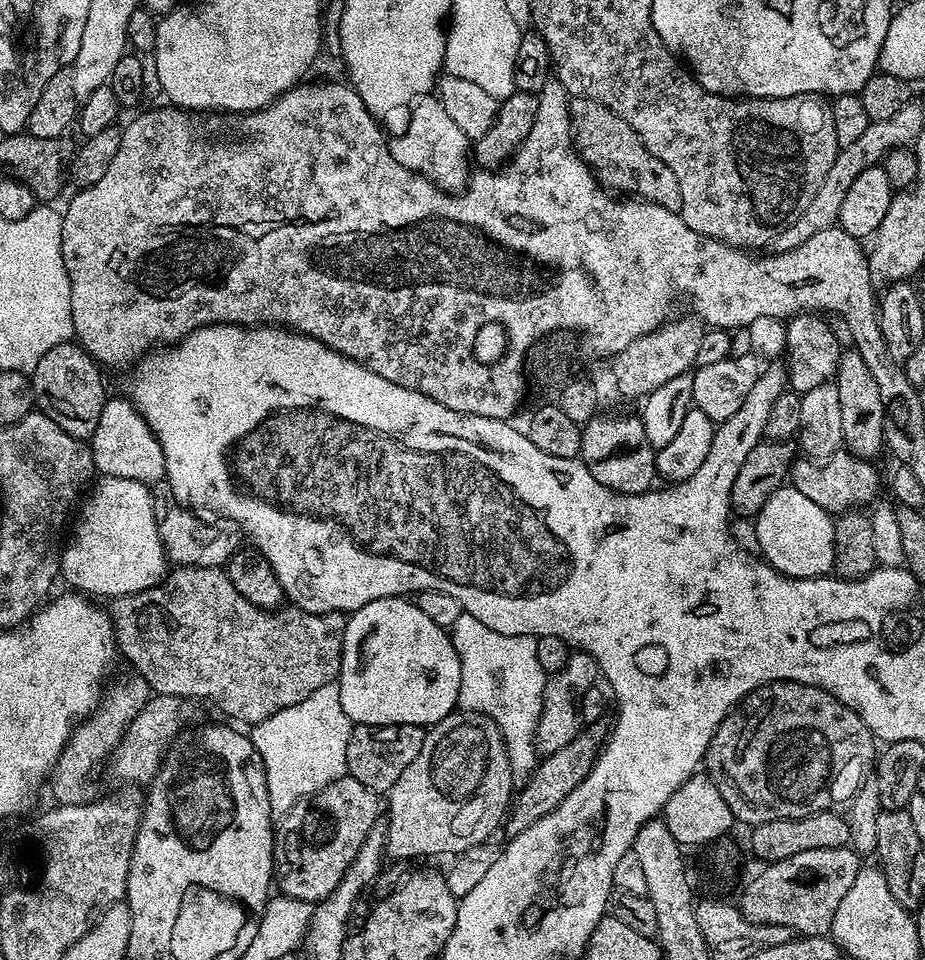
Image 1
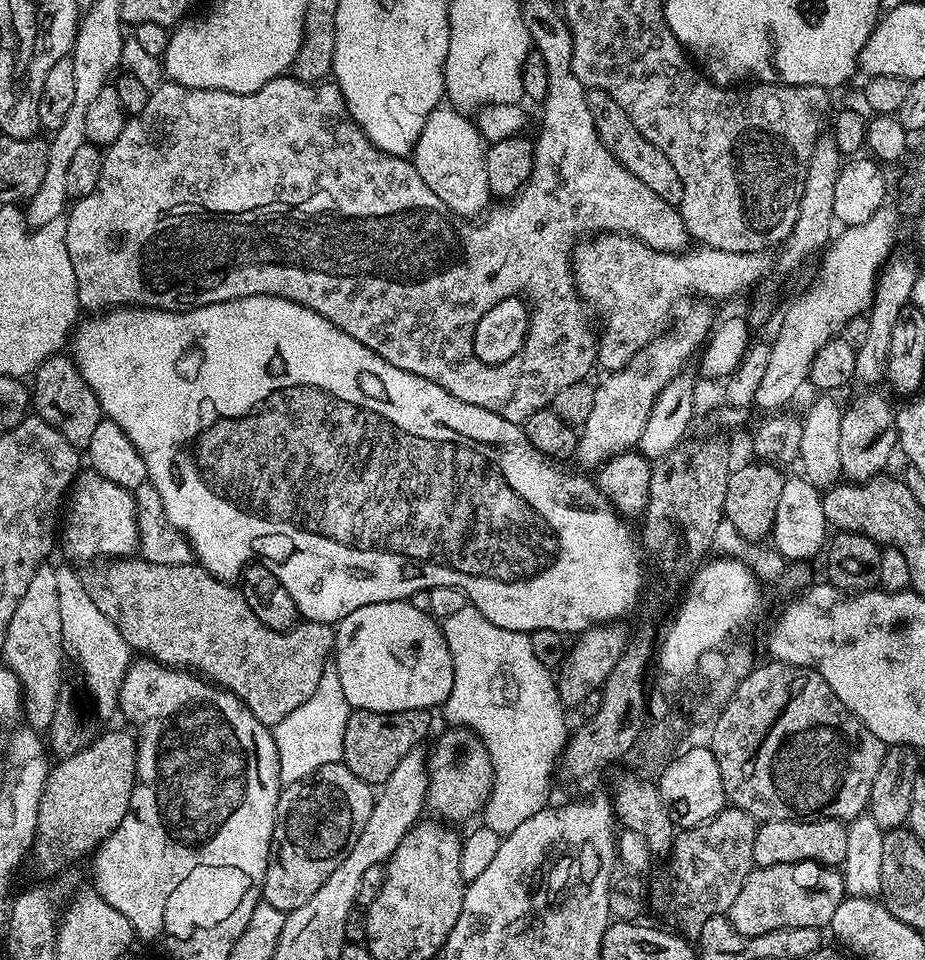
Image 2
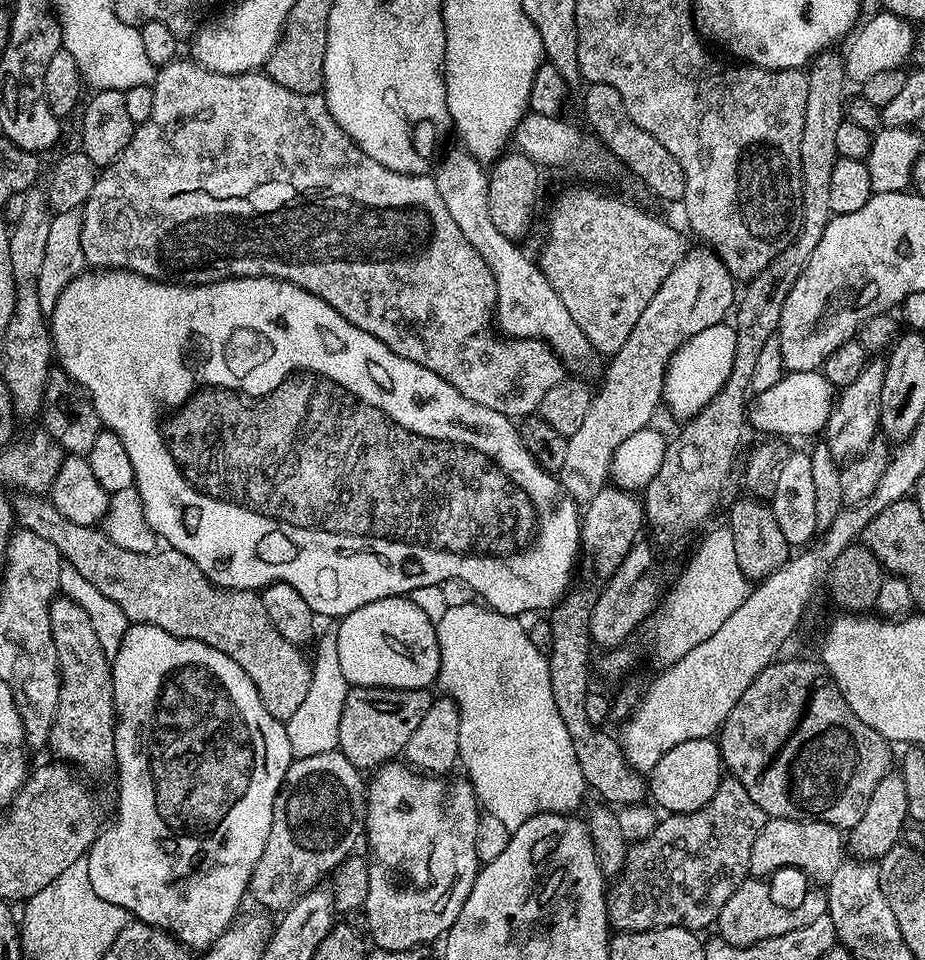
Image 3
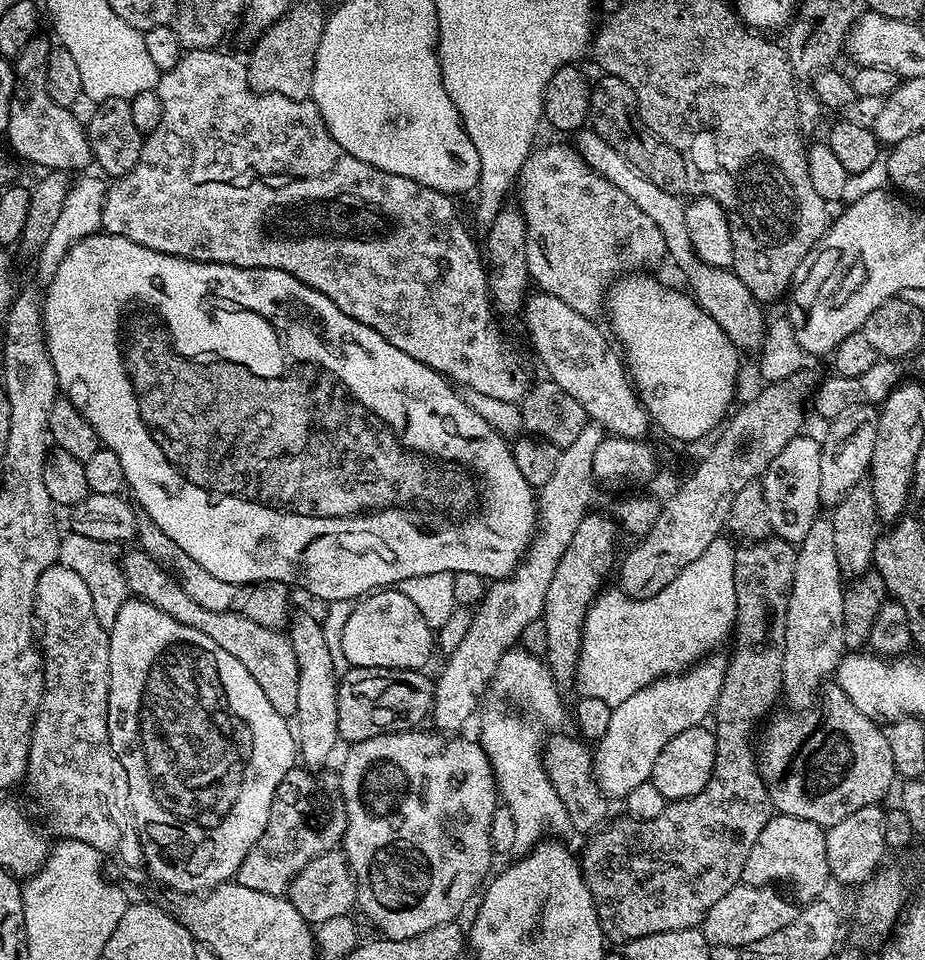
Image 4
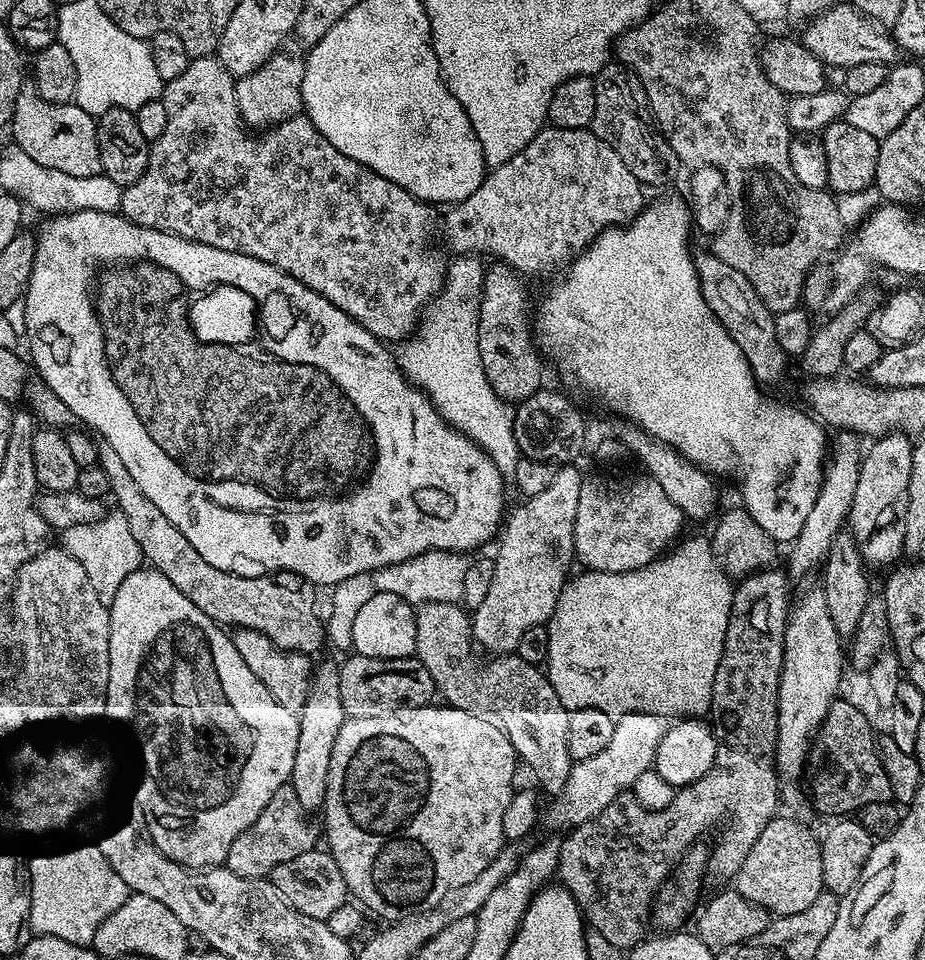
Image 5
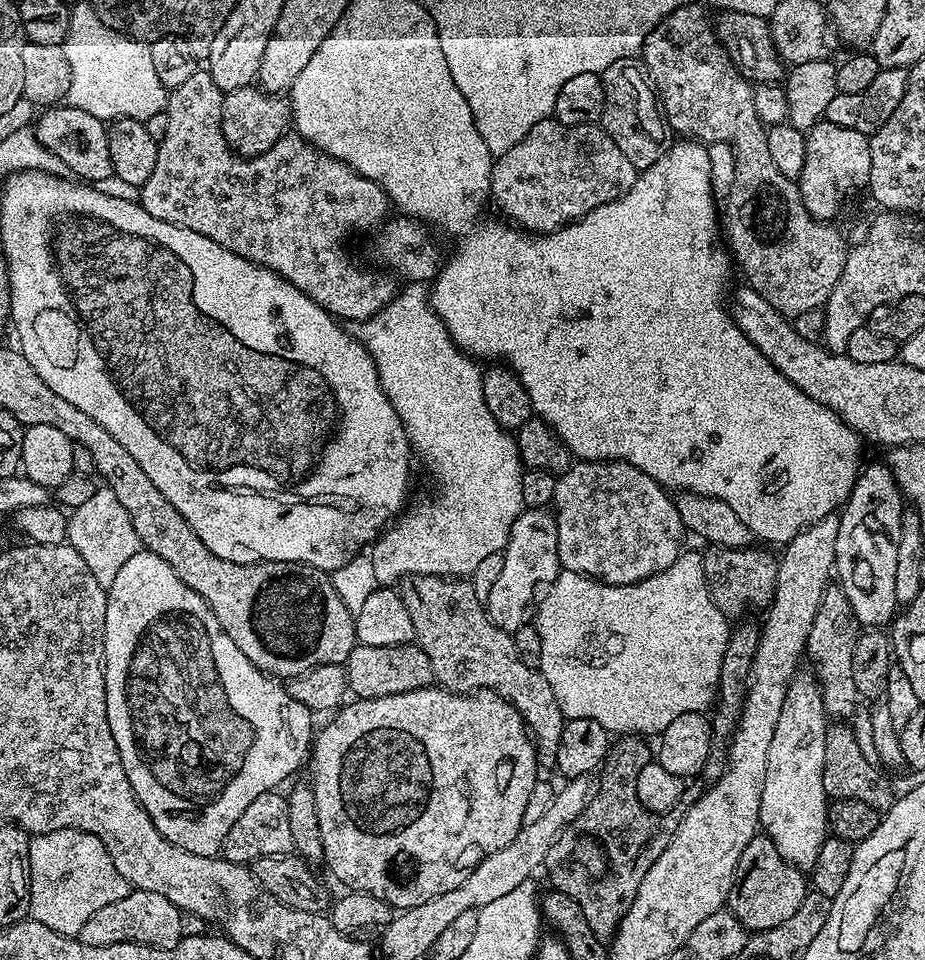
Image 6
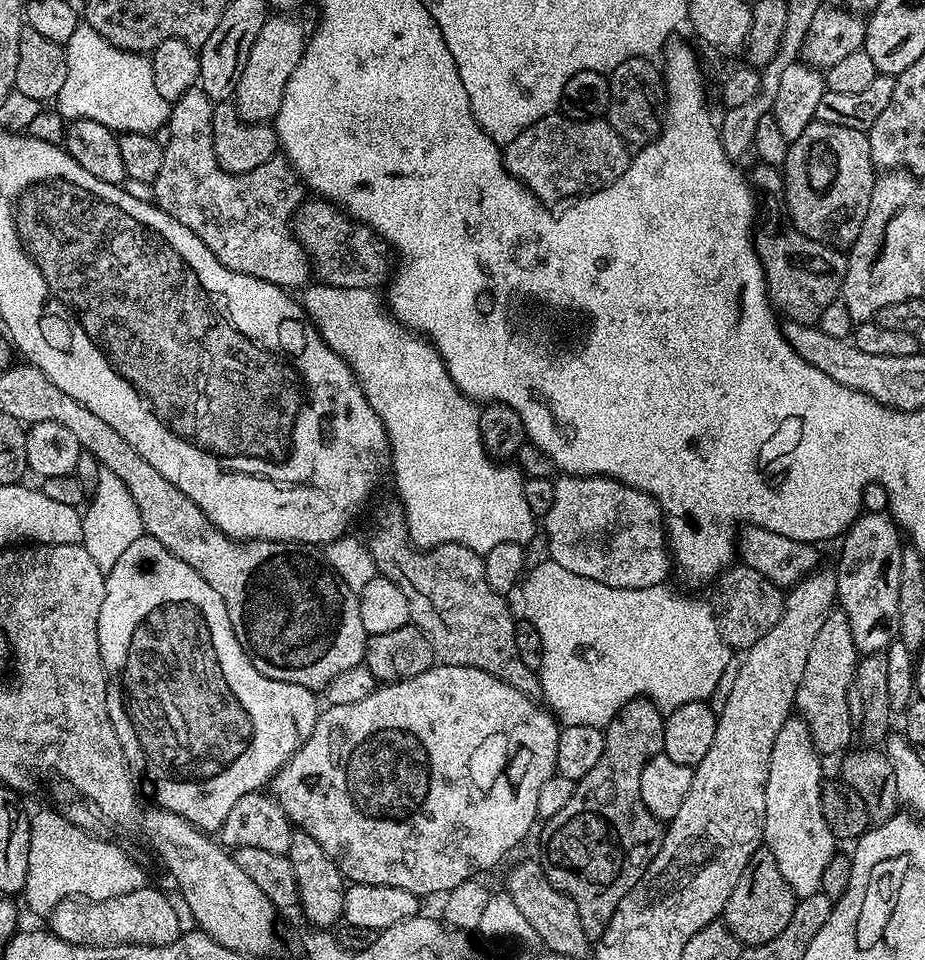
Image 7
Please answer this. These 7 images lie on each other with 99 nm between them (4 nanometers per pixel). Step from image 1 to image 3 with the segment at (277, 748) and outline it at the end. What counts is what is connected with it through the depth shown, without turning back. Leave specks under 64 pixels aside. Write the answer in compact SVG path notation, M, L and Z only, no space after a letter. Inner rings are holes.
M335 631L321 635L315 641L316 657L311 657L312 681L310 694L306 694L302 706L294 710L294 714L286 722L293 757L313 756L323 752L335 752L338 748L338 722L342 722L342 706L346 706L346 698L350 685L346 674L342 674L342 665L338 658L338 638Z

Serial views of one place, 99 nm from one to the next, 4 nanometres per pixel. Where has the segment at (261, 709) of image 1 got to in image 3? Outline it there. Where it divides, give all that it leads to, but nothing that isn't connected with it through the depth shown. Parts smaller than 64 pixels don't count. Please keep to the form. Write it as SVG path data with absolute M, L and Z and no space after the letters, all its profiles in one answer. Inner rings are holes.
M20 494L13 499L15 519L21 529L58 546L61 557L74 565L82 578L106 594L132 624L153 624L183 640L197 640L222 650L254 682L266 710L287 722L310 694L312 666L297 645L286 642L270 622L260 592L247 588L220 588L202 574L194 561L165 547L150 554L134 554L114 546L99 527L72 522L40 494Z

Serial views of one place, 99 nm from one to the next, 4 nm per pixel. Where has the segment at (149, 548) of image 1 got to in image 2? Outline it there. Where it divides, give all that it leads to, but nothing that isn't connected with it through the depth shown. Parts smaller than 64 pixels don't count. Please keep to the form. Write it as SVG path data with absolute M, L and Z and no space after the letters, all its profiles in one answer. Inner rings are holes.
M91 468L77 473L64 508L60 547L72 560L92 560L102 556L126 558L139 547L135 495L127 488L102 478Z

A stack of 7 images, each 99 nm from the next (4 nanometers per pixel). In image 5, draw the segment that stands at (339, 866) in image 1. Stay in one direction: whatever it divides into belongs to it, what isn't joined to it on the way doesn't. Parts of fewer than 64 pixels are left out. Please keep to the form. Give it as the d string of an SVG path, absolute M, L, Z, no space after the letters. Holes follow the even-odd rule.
M291 783L284 784L274 790L270 802L266 802L266 810L262 810L255 822L234 840L226 867L242 878L262 880L271 877L274 866L282 866L282 862L290 862L290 858L298 858L298 854L306 854L317 847L318 828L312 825L312 820L302 802L298 802L298 794L294 794Z

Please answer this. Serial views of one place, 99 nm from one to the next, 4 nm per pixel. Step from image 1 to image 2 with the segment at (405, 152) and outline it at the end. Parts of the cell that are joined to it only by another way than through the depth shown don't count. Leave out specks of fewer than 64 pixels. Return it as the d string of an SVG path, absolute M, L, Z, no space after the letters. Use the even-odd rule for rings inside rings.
M452 106L435 108L422 121L420 137L410 159L418 174L422 174L422 182L442 198L454 216L473 218L479 217L490 204L484 157L486 142L480 137L475 123L464 116L467 115L463 111Z

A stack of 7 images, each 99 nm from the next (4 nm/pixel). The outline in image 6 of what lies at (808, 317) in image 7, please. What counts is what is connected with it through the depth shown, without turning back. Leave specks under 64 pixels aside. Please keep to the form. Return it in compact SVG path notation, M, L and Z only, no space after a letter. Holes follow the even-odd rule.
M696 2L674 10L650 30L642 49L643 56L642 67L656 93L667 127L671 131L673 128L677 137L691 138L705 146L726 142L734 150L734 186L730 186L730 194L726 197L728 205L722 208L722 236L738 272L748 279L745 280L747 287L762 294L762 298L785 318L823 308L846 266L849 241L844 241L835 223L817 220L802 202L797 181L786 178L786 174L774 166L770 150L766 150L768 128L758 118L758 110L754 110L753 85L720 45L710 16L708 20Z

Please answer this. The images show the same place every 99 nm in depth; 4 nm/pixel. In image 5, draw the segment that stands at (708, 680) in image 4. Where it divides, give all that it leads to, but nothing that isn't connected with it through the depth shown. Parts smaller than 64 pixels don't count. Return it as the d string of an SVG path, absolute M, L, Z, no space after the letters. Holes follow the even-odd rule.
M625 712L619 717L610 743L599 754L573 763L566 786L553 799L556 801L549 806L548 812L546 808L549 826L571 830L577 824L585 824L590 818L602 814L606 806L621 799L634 786L634 782L638 782L639 776L655 765L658 742L662 742L665 727L665 717L649 712Z

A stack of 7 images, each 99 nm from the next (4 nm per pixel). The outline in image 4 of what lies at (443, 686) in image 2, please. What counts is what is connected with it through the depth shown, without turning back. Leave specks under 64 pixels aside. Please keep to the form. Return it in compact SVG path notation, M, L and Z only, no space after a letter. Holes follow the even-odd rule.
M377 590L361 599L355 605L346 621L342 633L342 650L346 653L346 662L354 668L414 668L425 667L424 663L432 656L434 648L434 629L427 624L419 613L418 607L399 590Z

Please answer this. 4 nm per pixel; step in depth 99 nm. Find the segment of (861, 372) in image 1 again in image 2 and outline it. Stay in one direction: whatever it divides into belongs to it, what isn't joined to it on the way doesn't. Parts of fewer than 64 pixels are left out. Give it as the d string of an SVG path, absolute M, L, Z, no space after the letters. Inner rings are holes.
M864 390L861 396L852 400L852 405L845 407L841 414L841 434L839 435L839 461L841 462L840 475L848 482L863 482L872 476L881 475L888 464L888 459L898 448L896 438L896 413L893 405L888 405L876 390Z

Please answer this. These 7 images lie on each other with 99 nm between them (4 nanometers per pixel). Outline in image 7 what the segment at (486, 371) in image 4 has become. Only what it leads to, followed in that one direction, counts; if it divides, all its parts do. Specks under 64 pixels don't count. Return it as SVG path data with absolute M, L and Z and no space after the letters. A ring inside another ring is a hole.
M199 87L192 88L182 98L171 105L166 127L170 130L170 142L166 142L162 154L162 170L152 184L156 207L170 214L186 230L198 234L202 242L232 272L258 278L266 284L277 284L285 290L303 289L313 275L310 257L303 246L296 240L293 232L293 216L306 200L303 180L296 174L296 169L283 155L273 156L270 162L262 162L258 170L246 174L234 174L220 168L214 154L214 134L212 133L212 114L214 102Z

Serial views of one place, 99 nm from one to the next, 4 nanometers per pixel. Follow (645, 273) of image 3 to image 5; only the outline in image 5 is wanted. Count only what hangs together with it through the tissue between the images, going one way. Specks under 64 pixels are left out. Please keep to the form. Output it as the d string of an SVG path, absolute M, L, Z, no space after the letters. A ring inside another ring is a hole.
M545 126L526 142L522 150L518 150L518 154L514 154L514 158L510 158L510 162L502 162L502 166L491 169L474 194L445 211L448 213L442 216L443 247L452 254L492 256L488 258L508 264L521 274L555 273L571 265L607 228L624 226L635 220L646 207L643 191L640 180L630 174L626 162L622 162L614 149L606 146L606 142L588 128Z

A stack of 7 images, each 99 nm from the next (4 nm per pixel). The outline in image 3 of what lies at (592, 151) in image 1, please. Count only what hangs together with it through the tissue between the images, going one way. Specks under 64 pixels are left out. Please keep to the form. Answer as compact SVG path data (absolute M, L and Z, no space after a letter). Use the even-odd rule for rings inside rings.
M588 84L584 92L584 116L590 127L596 131L595 139L609 153L613 152L650 191L664 200L683 201L686 190L686 178L678 158L654 138L654 134L646 134L630 114L626 114L626 105L622 103L622 94L609 84Z

